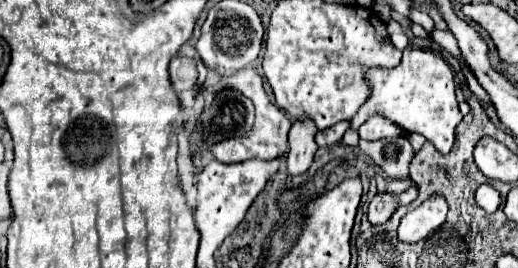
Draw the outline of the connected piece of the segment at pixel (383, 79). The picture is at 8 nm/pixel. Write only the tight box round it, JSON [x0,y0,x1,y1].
[351,47,462,155]

